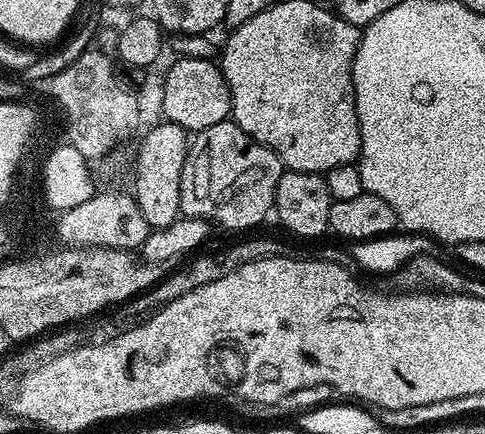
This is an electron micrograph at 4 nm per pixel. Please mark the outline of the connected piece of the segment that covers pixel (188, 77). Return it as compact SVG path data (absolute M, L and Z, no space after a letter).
M173 59L165 80L161 83L161 111L168 122L179 125L186 133L207 129L207 125L219 125L231 115L229 86L220 66L213 59Z

